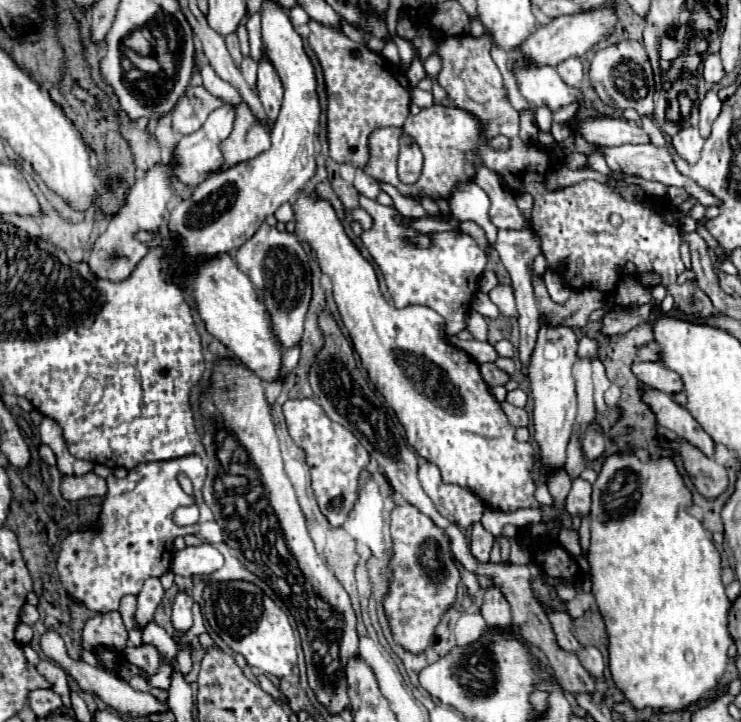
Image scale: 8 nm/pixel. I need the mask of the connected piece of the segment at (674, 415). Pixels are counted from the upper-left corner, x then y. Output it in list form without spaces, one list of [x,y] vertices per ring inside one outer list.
[[[644,391],[642,399],[652,407],[656,413],[656,419],[662,427],[676,433],[680,439],[688,441],[690,445],[698,447],[706,457],[714,455],[714,441],[710,435],[694,421],[694,417],[688,413],[688,409],[680,407],[672,395],[662,391]]]

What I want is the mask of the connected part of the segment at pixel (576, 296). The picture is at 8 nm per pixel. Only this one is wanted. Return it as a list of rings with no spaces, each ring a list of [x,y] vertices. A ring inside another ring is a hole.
[[[534,277],[534,295],[540,305],[540,311],[544,315],[548,315],[548,321],[552,325],[564,323],[564,325],[570,325],[572,329],[582,329],[588,321],[588,315],[594,309],[604,307],[604,303],[606,303],[606,297],[600,291],[586,289],[586,291],[578,291],[578,293],[574,291],[564,305],[558,305],[550,299],[550,295],[544,287],[544,281],[536,279],[536,277]]]

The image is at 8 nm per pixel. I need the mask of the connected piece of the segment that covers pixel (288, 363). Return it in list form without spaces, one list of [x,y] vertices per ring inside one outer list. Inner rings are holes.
[[[296,343],[292,349],[286,349],[284,351],[284,361],[282,361],[282,375],[290,373],[296,363],[298,363],[298,357],[300,357],[300,343]]]

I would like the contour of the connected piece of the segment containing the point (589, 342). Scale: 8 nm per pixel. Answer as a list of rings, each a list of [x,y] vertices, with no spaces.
[[[582,337],[578,343],[578,357],[582,359],[598,359],[598,341],[590,337]]]

